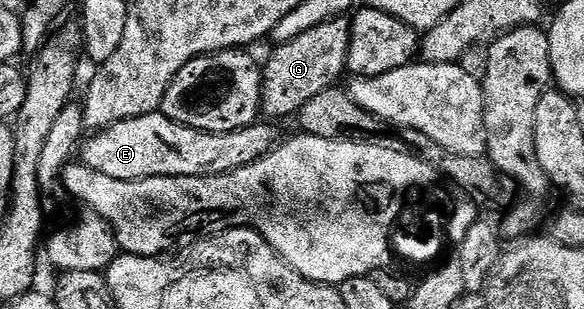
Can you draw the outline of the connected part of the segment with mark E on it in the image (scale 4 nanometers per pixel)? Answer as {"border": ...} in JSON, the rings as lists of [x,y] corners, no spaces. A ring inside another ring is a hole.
{"border":[[[159,113],[143,115],[111,123],[103,131],[95,132],[91,136],[92,140],[89,138],[83,144],[82,161],[90,169],[106,173],[106,177],[114,177],[118,181],[167,175],[227,175],[229,171],[237,171],[239,167],[250,165],[272,152],[272,148],[278,142],[278,136],[271,126],[275,127],[271,122],[257,121],[246,129],[215,135],[190,129],[186,125],[178,125],[170,121],[170,117]]]}

